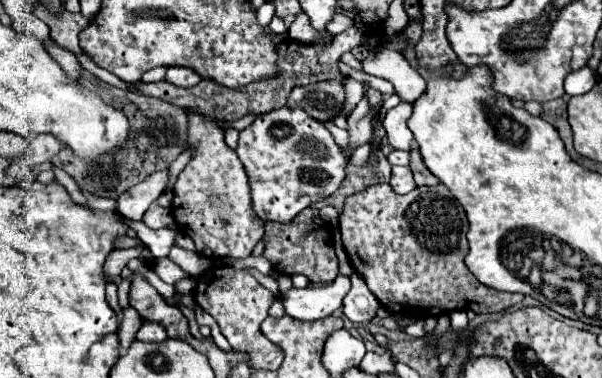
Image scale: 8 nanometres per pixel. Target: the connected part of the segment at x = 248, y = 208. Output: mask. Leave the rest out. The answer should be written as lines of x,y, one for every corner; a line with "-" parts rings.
195,112
187,116
189,128
185,146
185,150
193,152
193,158
179,174
173,188
173,218
179,230
195,242
199,254
207,258
245,258
251,255
255,244
263,238
263,222
253,212
249,176
245,174
235,150
225,144
225,130
219,126
219,122
195,124
193,114

